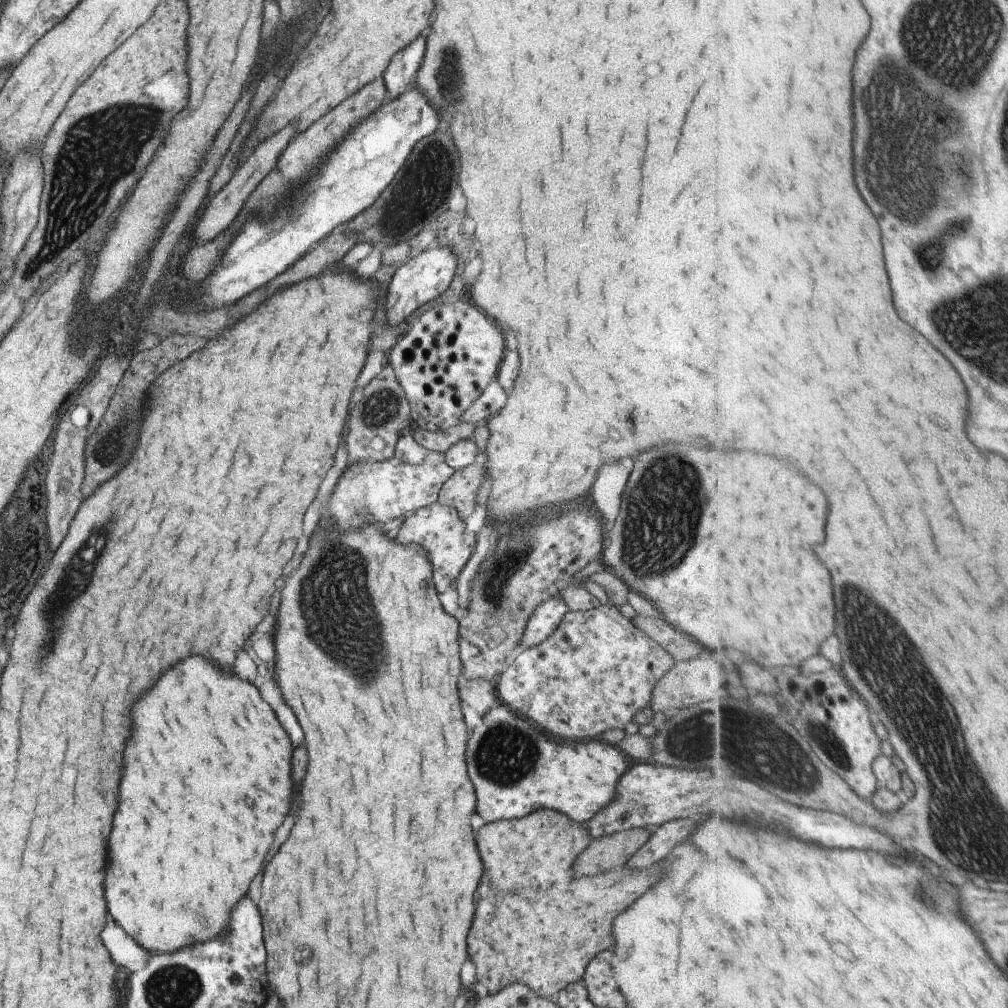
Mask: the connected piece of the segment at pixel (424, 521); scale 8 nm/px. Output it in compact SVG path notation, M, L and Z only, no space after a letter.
M438 502L405 516L393 539L398 545L413 543L422 548L432 568L432 579L437 592L443 592L456 580L475 546L476 533L465 532L465 524L453 507Z

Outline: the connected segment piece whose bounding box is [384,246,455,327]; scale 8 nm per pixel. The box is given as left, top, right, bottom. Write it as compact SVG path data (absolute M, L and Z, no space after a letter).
M431 246L421 254L413 257L405 264L397 267L387 284L385 292L385 322L387 326L402 326L409 314L425 302L437 298L447 287L455 272L455 260L451 258L447 248L433 248Z

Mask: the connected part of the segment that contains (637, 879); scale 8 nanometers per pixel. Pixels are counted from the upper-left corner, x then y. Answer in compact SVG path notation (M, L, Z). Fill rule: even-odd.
M535 810L535 812L529 812L528 815L523 818L515 818L511 822L511 828L509 828L509 820L497 820L497 822L491 822L491 824L485 824L483 828L477 830L477 838L475 838L475 844L477 844L477 850L479 850L479 856L481 856L481 862L483 862L483 876L481 876L481 884L479 884L479 894L485 896L478 900L476 909L474 911L474 918L467 935L467 954L475 966L475 976L477 976L477 982L485 988L485 992L493 994L499 992L503 987L513 983L519 983L525 985L531 992L534 992L537 996L553 999L555 995L568 984L577 982L584 973L587 963L599 952L605 949L612 948L613 938L611 938L611 932L609 932L609 924L611 920L623 912L641 892L645 892L645 888L649 888L649 884L653 884L653 876L651 872L639 872L631 871L626 866L623 868L619 866L617 868L611 868L608 871L602 872L599 876L595 875L593 878L577 878L573 880L571 878L571 862L573 862L573 856L577 856L588 844L589 836L582 824L577 824L569 817L558 812L549 812L549 810Z

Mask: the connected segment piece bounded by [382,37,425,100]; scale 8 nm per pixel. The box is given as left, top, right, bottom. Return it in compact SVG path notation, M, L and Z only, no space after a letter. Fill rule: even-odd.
M417 37L414 42L415 44L408 45L409 48L404 48L393 55L391 62L388 62L383 71L382 79L386 90L386 100L401 96L402 92L415 84L415 73L425 54L423 50L425 46L423 46L423 38Z

